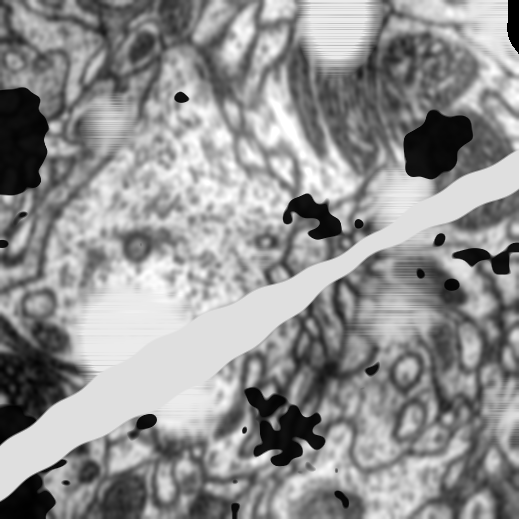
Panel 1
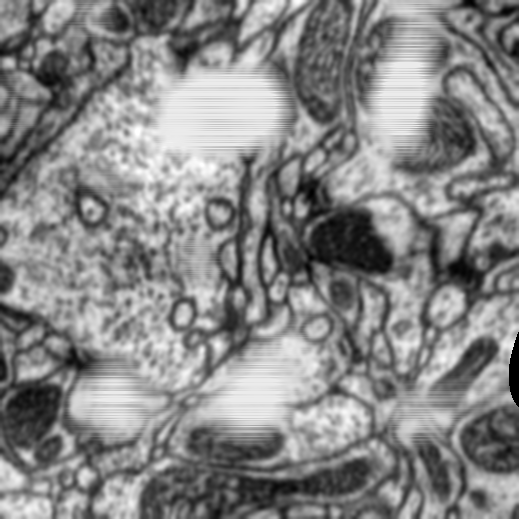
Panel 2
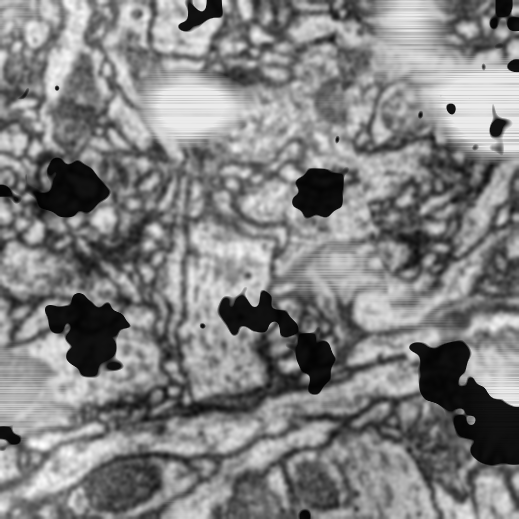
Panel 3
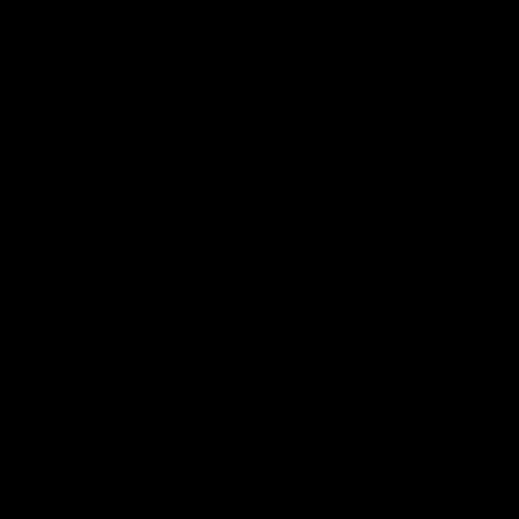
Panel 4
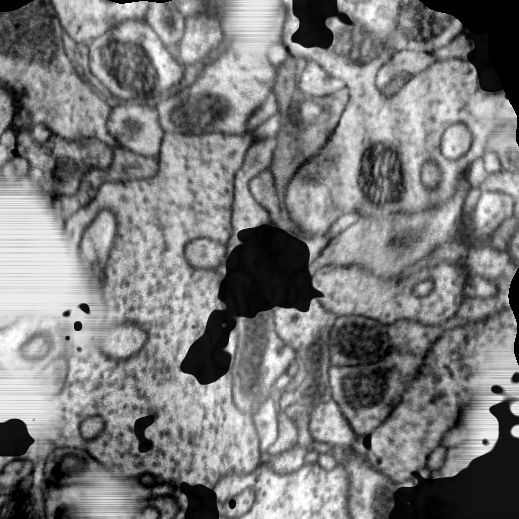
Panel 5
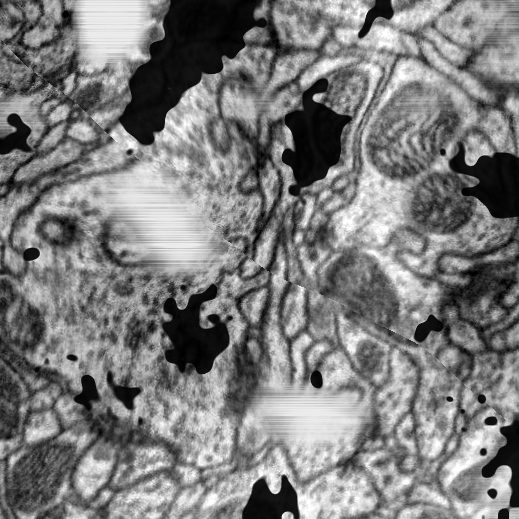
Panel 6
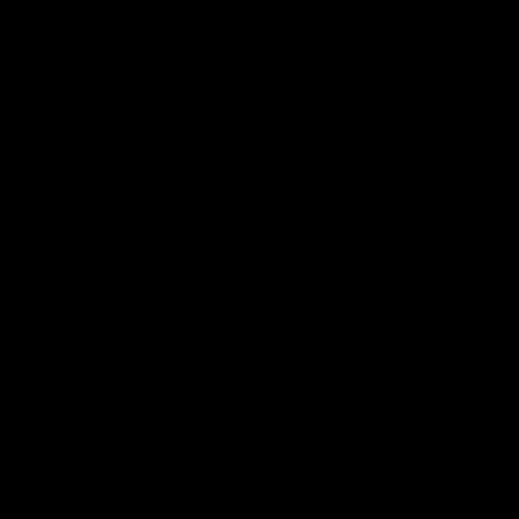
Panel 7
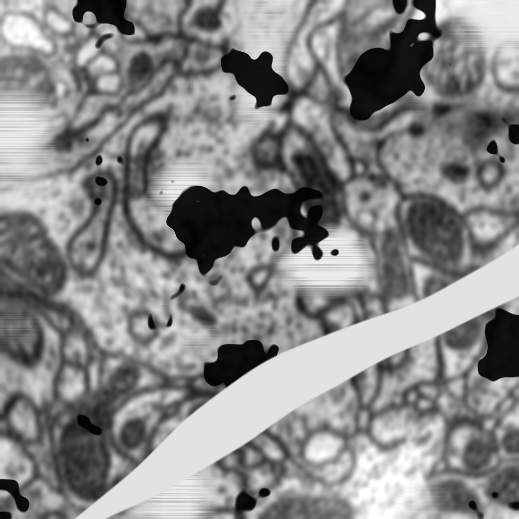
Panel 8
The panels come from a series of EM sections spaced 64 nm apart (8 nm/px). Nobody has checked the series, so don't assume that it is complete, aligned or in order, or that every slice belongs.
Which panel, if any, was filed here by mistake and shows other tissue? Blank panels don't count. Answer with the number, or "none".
3

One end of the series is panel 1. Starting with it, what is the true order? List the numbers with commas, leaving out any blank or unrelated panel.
1, 2, 6, 8, 5

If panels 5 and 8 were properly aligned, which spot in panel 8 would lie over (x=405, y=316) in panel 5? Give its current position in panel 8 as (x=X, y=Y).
(x=478, y=205)

